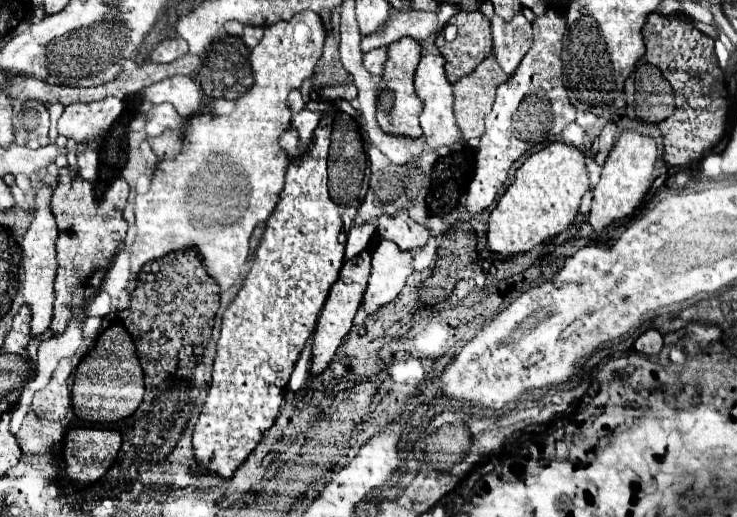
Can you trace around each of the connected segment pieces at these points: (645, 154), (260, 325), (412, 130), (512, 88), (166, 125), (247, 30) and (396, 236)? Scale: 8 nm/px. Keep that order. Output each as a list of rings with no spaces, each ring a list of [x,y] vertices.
[[[624,131],[618,137],[616,145],[612,147],[604,163],[600,181],[594,187],[594,201],[592,201],[588,221],[596,233],[602,233],[602,229],[610,225],[612,221],[630,215],[642,203],[644,195],[648,193],[652,185],[652,173],[654,173],[656,159],[658,159],[658,145],[654,137],[642,135],[638,131]]]
[[[332,111],[328,115],[326,113],[322,115],[320,127],[314,129],[312,143],[306,147],[306,151],[300,157],[290,161],[286,169],[286,183],[280,193],[280,201],[272,217],[266,221],[266,231],[256,249],[256,259],[252,263],[252,269],[246,275],[244,285],[238,291],[236,299],[228,305],[222,317],[222,333],[216,347],[218,353],[214,359],[212,385],[208,389],[208,399],[204,403],[192,439],[196,461],[204,471],[228,477],[230,473],[236,471],[236,467],[240,467],[246,461],[246,457],[258,445],[262,435],[272,427],[272,423],[278,417],[294,363],[300,351],[304,349],[306,339],[316,327],[318,315],[324,307],[330,287],[338,281],[338,273],[344,263],[346,235],[354,215],[358,213],[358,207],[336,203],[328,193],[327,163],[332,117],[334,117]]]
[[[402,37],[396,43],[388,45],[388,59],[384,63],[384,73],[382,73],[382,81],[380,81],[378,89],[380,91],[392,91],[394,93],[394,103],[388,111],[378,107],[378,115],[376,115],[380,127],[388,133],[410,135],[410,137],[420,137],[422,135],[422,129],[418,125],[418,115],[422,111],[422,101],[414,95],[414,83],[412,83],[416,65],[420,61],[420,53],[422,53],[422,47],[412,37]]]
[[[548,7],[544,15],[534,19],[534,39],[530,51],[524,55],[508,81],[496,89],[496,101],[492,111],[486,115],[486,131],[478,143],[474,177],[468,189],[466,209],[470,215],[480,213],[494,203],[516,159],[520,159],[528,149],[536,149],[538,143],[548,141],[550,135],[562,133],[562,129],[576,117],[576,109],[572,107],[562,83],[560,53],[566,31],[564,19],[564,15],[554,7]]]
[[[146,105],[146,127],[144,131],[150,137],[156,137],[160,133],[164,133],[164,129],[180,129],[182,127],[182,117],[178,115],[178,111],[170,105]]]
[[[246,25],[244,27],[244,43],[246,43],[246,47],[254,47],[258,43],[258,39],[262,37],[262,33],[264,33],[262,27],[250,27],[250,25]]]
[[[396,211],[396,215],[380,215],[378,233],[384,239],[394,241],[404,251],[422,247],[426,245],[426,239],[428,239],[428,231],[420,223],[410,219],[408,211]]]

